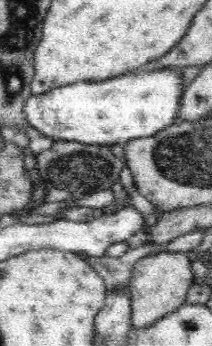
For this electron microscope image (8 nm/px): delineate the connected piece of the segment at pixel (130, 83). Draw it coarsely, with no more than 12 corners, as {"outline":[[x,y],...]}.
{"outline":[[180,70],[32,94],[46,137],[123,145],[176,123]]}

